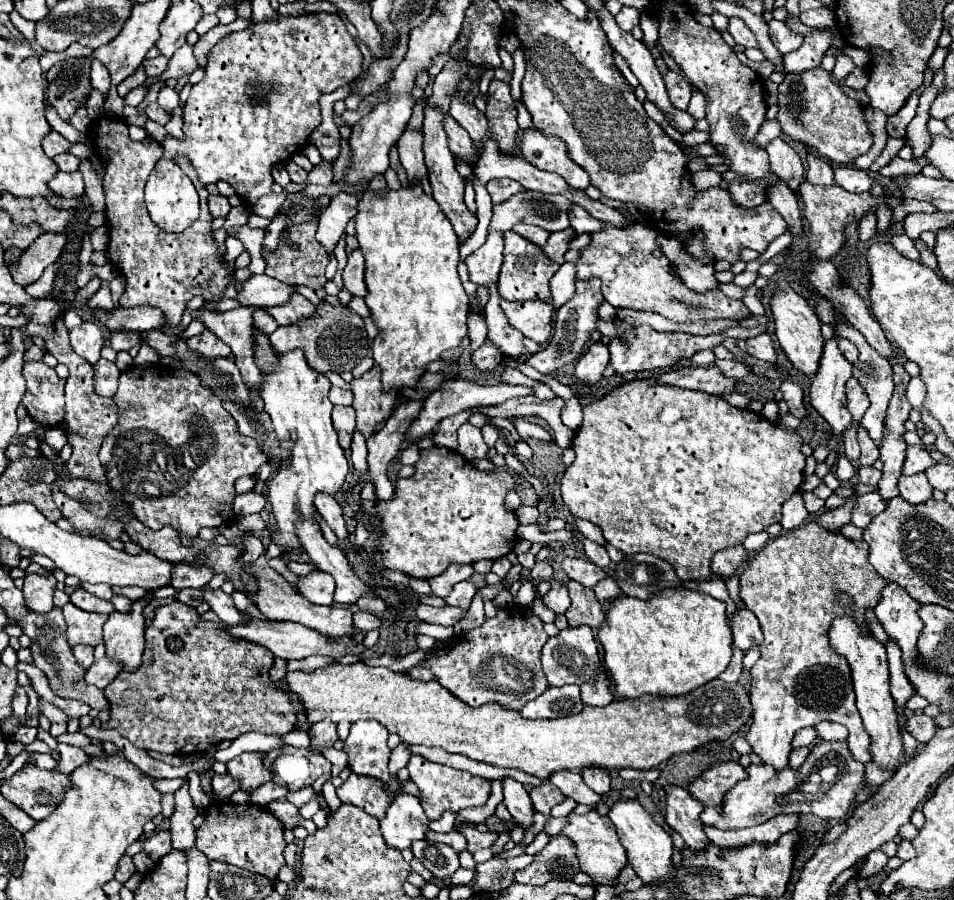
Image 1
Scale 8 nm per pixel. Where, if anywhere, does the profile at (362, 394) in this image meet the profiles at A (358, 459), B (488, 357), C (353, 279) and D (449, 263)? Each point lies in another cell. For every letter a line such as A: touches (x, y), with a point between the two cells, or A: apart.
A: touches (361, 433)
B: apart
C: apart
D: touches (381, 379)

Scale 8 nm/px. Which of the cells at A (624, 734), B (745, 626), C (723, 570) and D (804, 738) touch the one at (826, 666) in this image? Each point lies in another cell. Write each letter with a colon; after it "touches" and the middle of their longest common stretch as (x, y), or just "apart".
A: touches (752, 708)
B: touches (758, 621)
C: touches (744, 564)
D: touches (798, 730)

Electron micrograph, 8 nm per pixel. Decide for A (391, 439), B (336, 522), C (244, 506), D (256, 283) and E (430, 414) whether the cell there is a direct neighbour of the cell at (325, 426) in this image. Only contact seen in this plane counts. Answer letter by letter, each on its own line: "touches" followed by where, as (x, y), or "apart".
A: apart
B: touches (316, 495)
C: touches (267, 497)
D: apart
E: apart

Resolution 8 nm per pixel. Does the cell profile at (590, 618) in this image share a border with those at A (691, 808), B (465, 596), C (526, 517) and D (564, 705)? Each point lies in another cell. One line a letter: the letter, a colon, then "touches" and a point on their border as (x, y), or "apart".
A: apart
B: apart
C: apart
D: apart

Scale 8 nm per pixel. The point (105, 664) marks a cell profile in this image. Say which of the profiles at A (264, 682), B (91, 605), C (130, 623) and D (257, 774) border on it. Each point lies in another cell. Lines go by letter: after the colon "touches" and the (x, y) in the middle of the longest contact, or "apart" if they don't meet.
A: touches (113, 679)
B: apart
C: touches (116, 659)
D: apart

